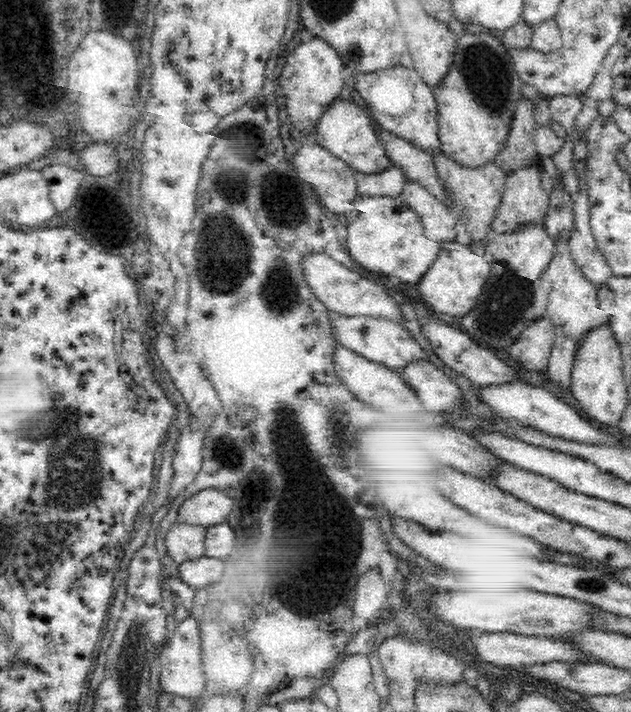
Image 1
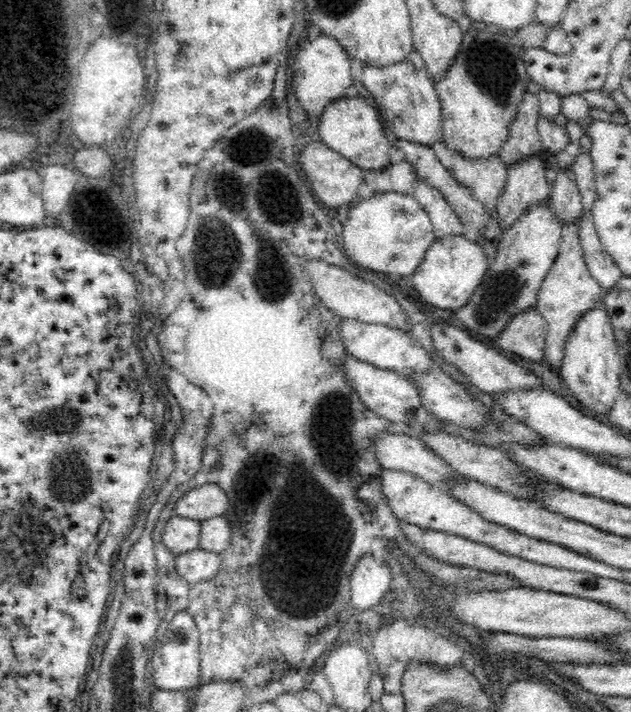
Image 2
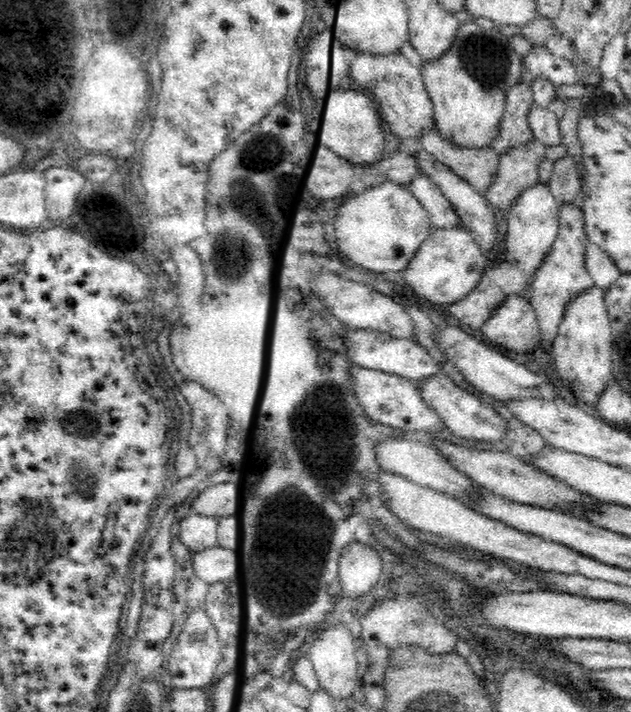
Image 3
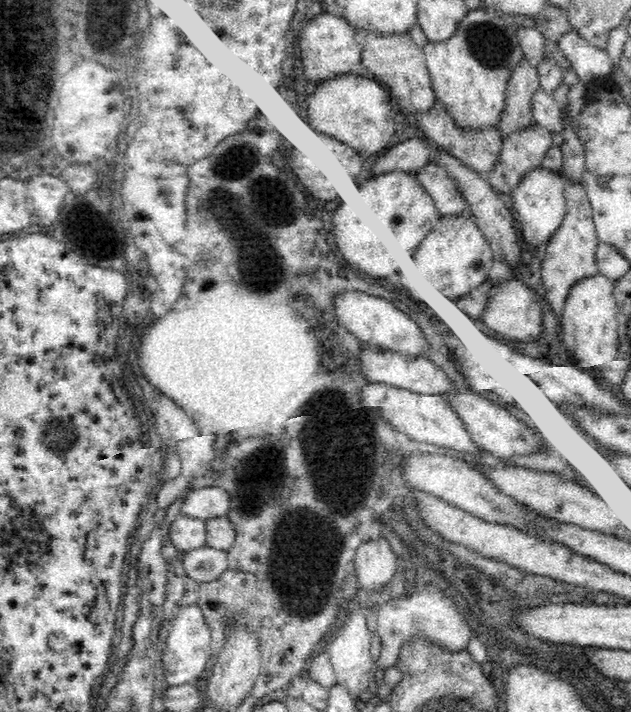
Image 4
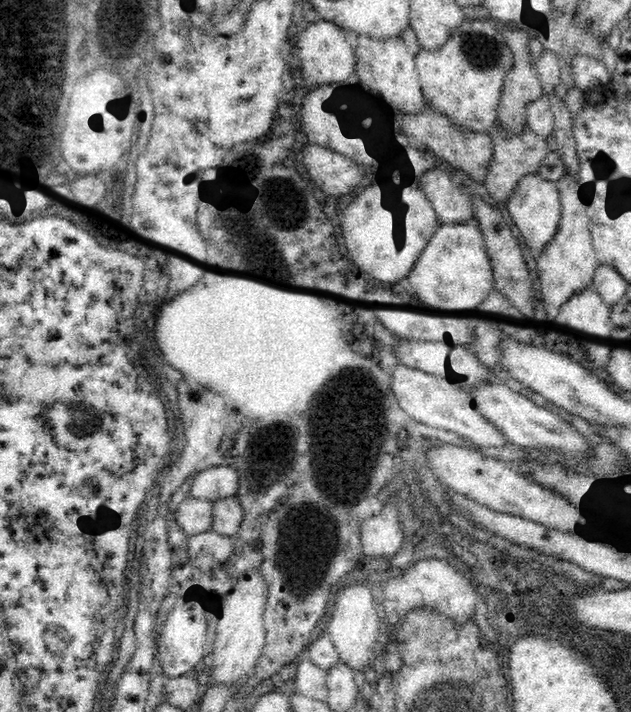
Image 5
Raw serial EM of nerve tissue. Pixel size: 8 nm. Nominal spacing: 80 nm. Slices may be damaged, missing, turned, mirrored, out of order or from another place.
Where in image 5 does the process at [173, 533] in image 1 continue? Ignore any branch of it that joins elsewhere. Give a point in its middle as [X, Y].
[194, 516]

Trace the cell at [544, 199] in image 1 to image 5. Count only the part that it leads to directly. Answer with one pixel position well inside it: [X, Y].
[515, 158]

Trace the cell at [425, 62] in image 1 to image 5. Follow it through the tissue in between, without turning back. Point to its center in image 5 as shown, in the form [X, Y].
[434, 16]

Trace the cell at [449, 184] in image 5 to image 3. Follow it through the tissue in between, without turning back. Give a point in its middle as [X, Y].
[442, 215]

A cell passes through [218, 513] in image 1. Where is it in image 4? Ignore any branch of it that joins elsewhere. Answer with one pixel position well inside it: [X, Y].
[213, 503]

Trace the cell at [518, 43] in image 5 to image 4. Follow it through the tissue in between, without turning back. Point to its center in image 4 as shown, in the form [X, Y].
[524, 84]

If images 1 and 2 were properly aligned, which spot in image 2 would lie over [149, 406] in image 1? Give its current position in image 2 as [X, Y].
[142, 404]

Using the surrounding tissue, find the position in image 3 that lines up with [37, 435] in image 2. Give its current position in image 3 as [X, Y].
[45, 436]

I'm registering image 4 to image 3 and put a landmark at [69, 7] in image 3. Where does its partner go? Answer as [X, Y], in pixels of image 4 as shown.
[50, 16]

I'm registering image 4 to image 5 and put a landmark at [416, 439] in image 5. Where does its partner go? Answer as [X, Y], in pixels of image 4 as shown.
[413, 456]

